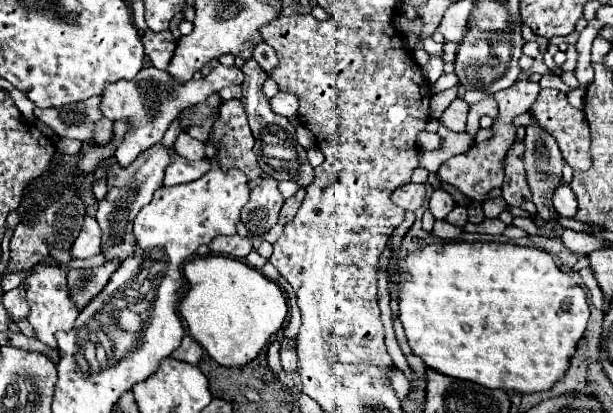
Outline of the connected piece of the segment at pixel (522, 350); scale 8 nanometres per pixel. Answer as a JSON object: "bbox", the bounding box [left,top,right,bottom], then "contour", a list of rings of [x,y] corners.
{"bbox":[396,242,588,394],"contour":[[[458,242],[458,244],[428,244],[420,246],[414,252],[410,252],[406,258],[400,258],[396,262],[396,272],[398,272],[398,318],[404,326],[406,340],[410,344],[412,354],[422,358],[422,362],[450,378],[460,378],[468,382],[476,382],[488,388],[502,388],[502,390],[516,390],[520,394],[530,394],[530,392],[540,392],[540,390],[550,390],[554,382],[558,382],[570,364],[570,356],[576,352],[576,344],[584,334],[584,328],[588,324],[588,300],[586,292],[574,282],[574,278],[554,264],[552,256],[544,250],[532,248],[532,246],[516,246],[508,242]]]}

